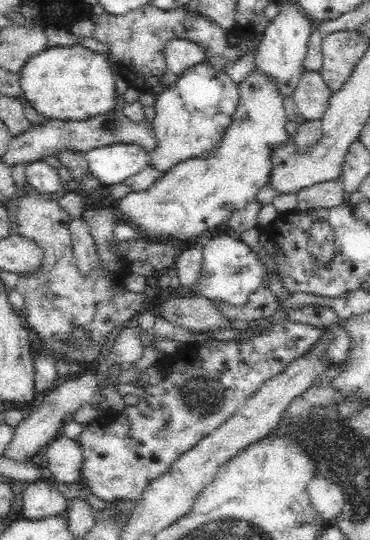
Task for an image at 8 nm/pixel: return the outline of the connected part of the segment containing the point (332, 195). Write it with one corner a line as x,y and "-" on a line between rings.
339,180
316,183
297,193
297,207
301,210
337,207
347,201
346,197

